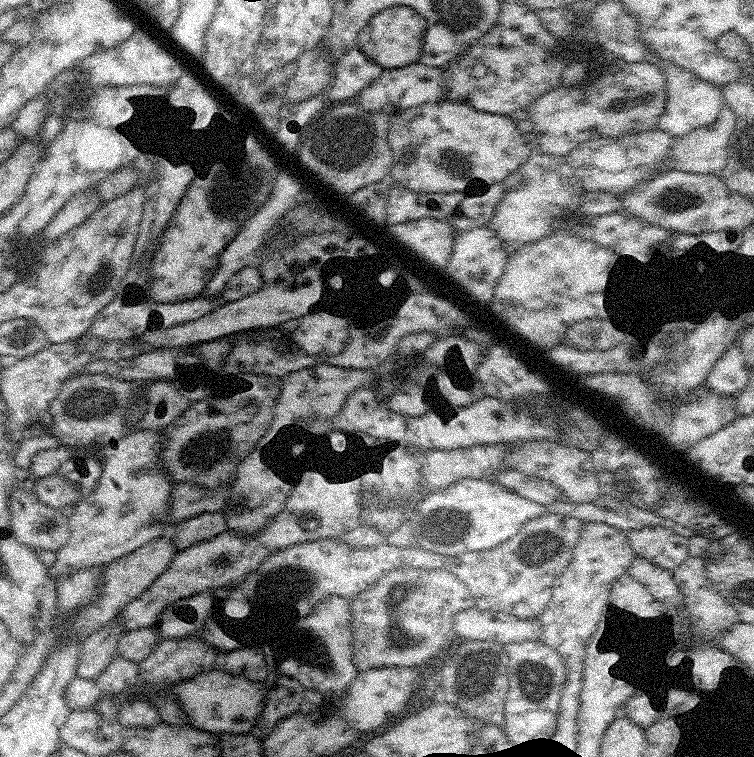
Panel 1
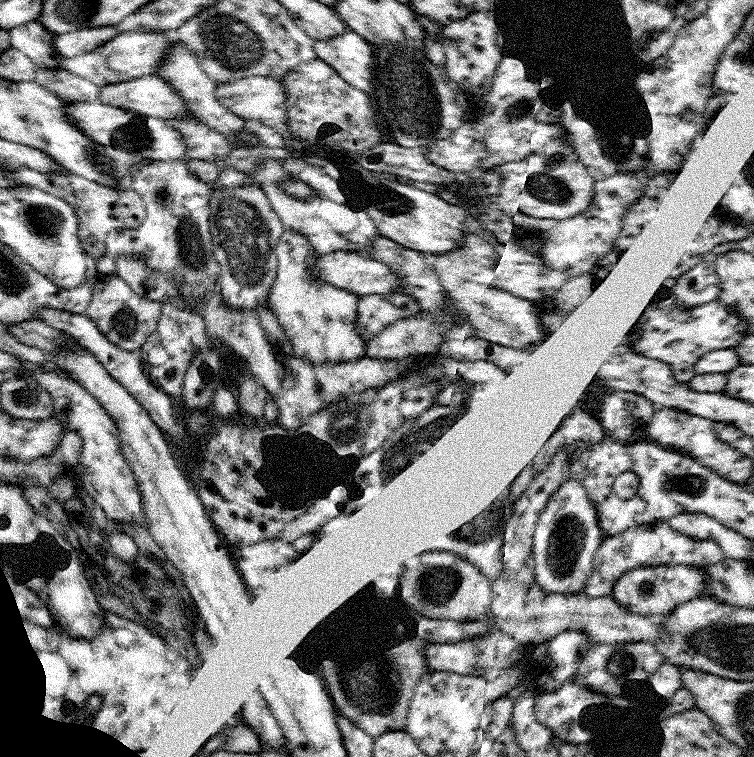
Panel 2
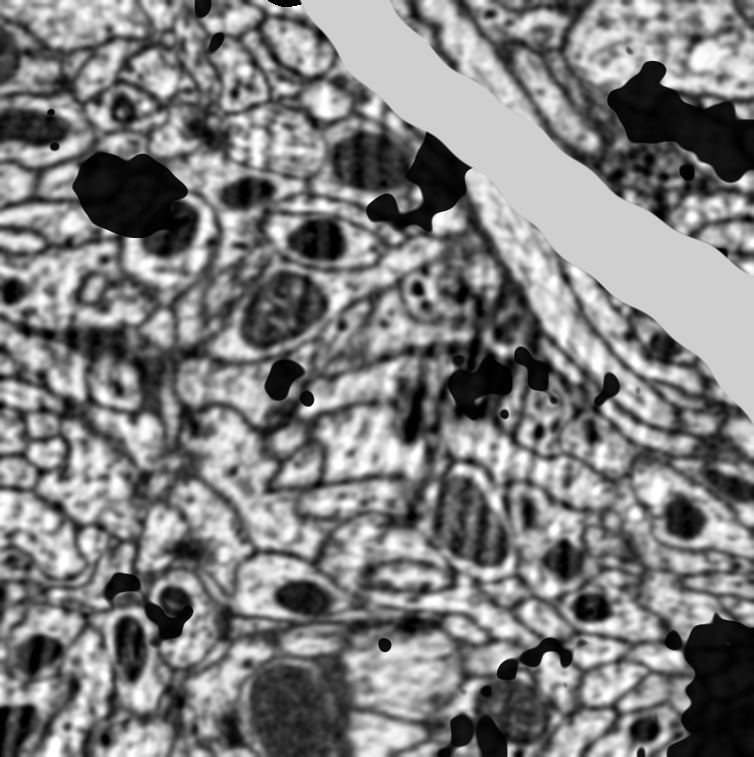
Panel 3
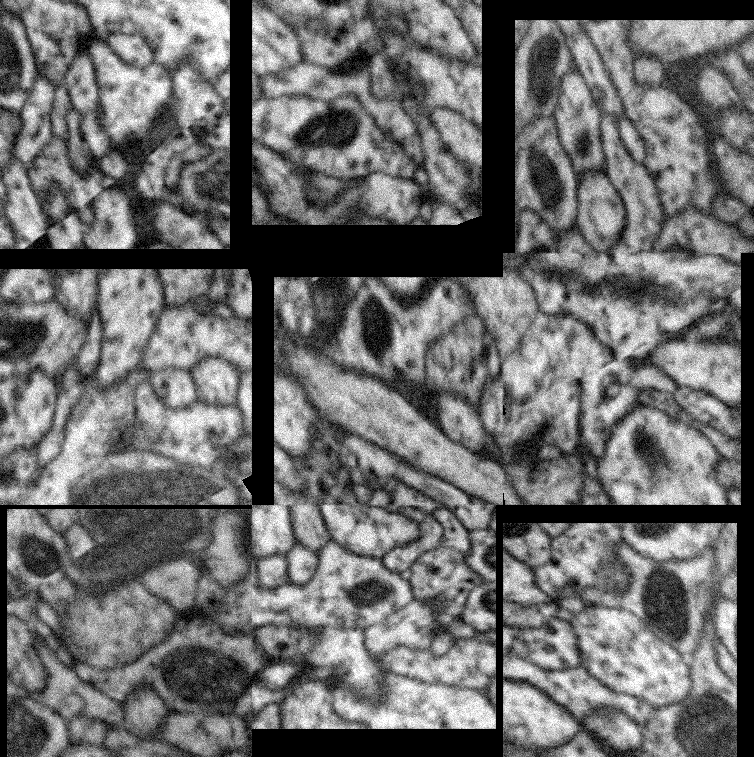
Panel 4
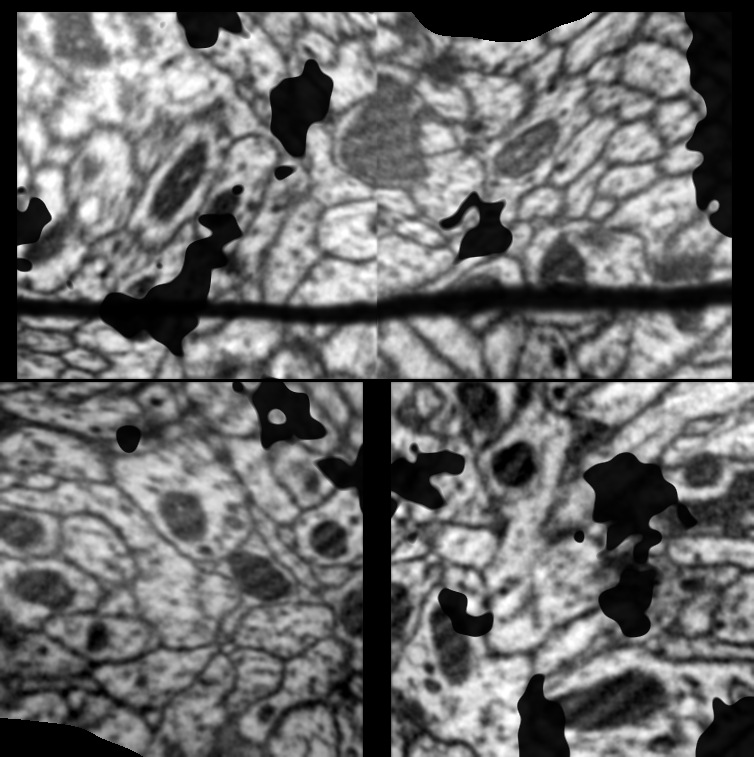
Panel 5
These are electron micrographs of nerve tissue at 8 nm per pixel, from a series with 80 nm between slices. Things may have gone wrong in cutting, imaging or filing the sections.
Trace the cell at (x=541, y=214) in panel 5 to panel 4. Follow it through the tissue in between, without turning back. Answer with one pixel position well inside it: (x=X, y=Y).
(x=146, y=712)

